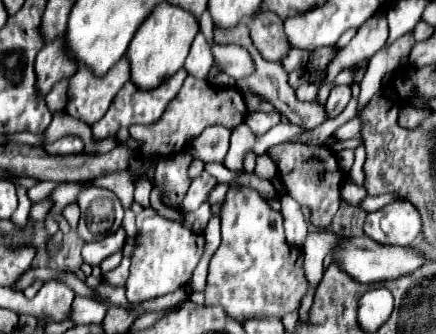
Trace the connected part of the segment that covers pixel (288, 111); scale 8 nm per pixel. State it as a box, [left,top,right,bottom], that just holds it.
[236,45,326,129]

